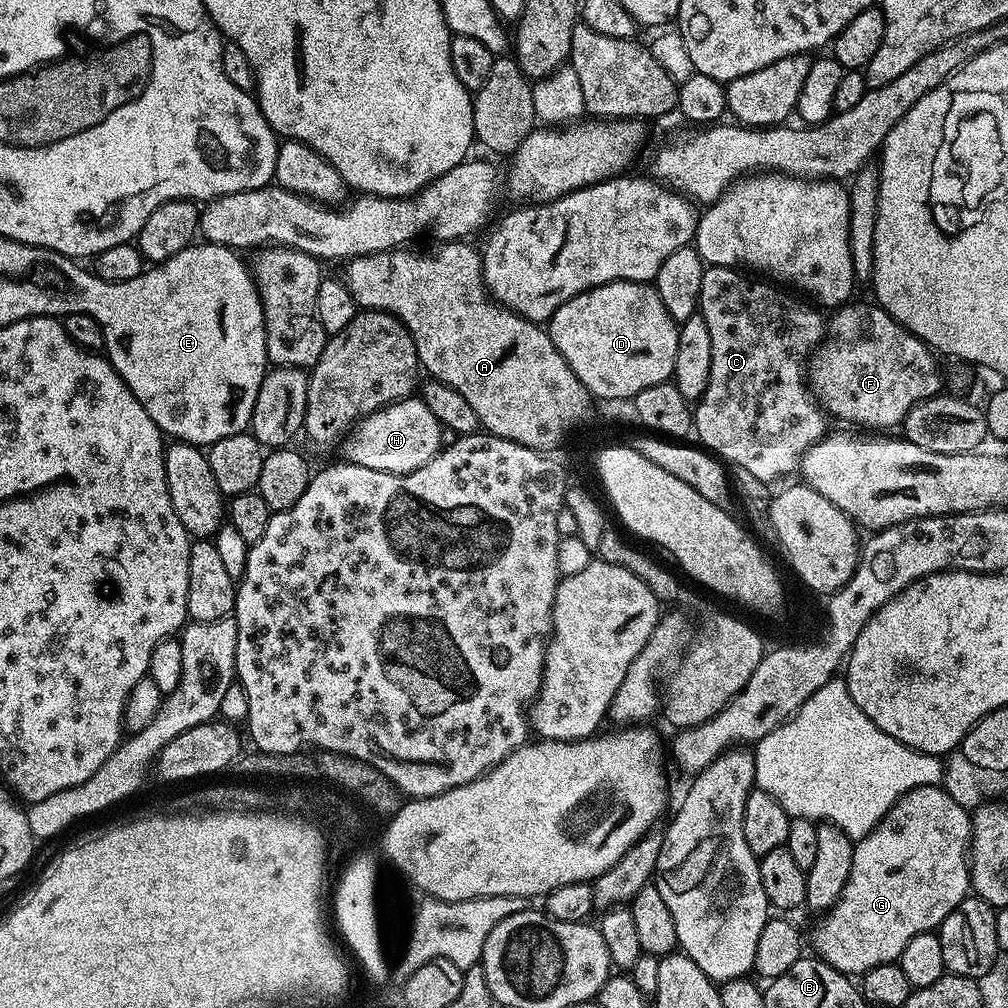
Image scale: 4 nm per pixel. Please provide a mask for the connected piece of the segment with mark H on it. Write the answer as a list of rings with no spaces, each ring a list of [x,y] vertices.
[[[421,398],[396,400],[361,420],[342,441],[343,459],[349,464],[366,466],[390,474],[410,474],[440,453],[446,440],[441,422]]]

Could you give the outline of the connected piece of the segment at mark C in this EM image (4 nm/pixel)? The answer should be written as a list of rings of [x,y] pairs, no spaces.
[[[715,266],[705,267],[702,274],[702,290],[700,291],[700,306],[698,315],[706,322],[706,330],[710,330],[710,378],[706,382],[706,390],[694,404],[694,436],[697,436],[699,443],[707,451],[715,454],[721,461],[729,465],[737,464],[745,470],[750,470],[751,474],[765,482],[780,480],[783,476],[795,473],[800,467],[800,460],[806,452],[814,447],[819,440],[823,440],[829,431],[829,421],[826,413],[816,402],[815,396],[810,391],[810,385],[806,379],[806,369],[808,361],[813,352],[824,343],[826,339],[826,316],[819,307],[781,290],[779,287],[765,282],[760,278],[753,278],[743,271],[735,268],[717,268]]]

